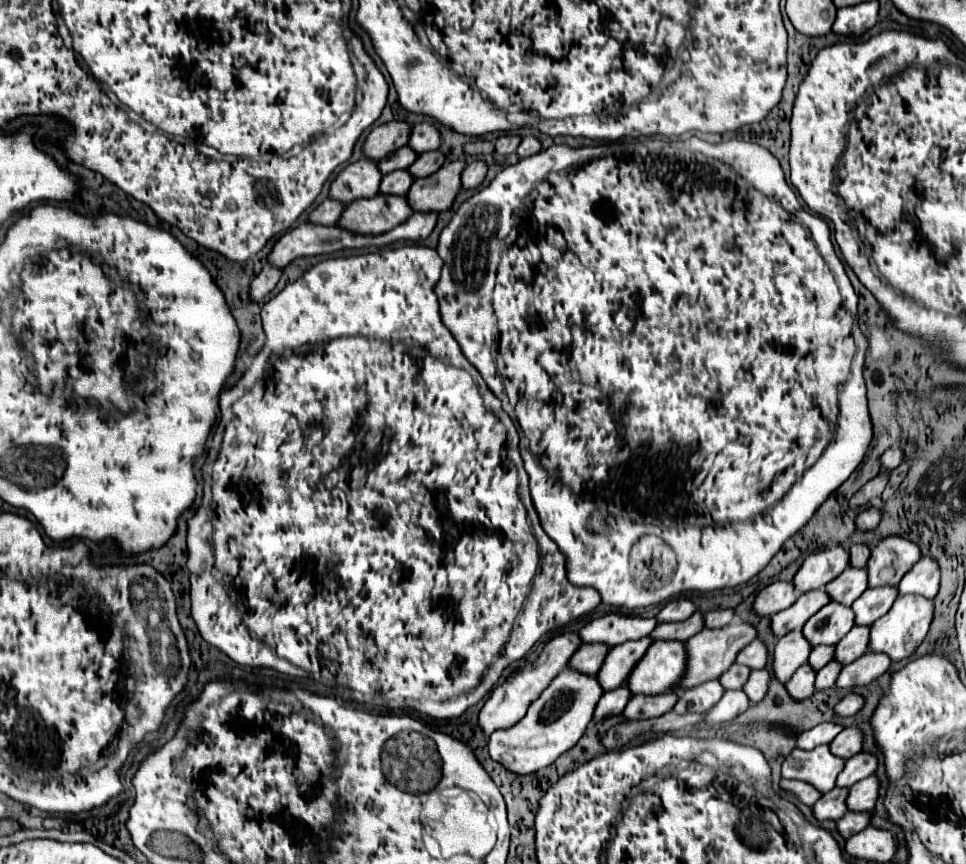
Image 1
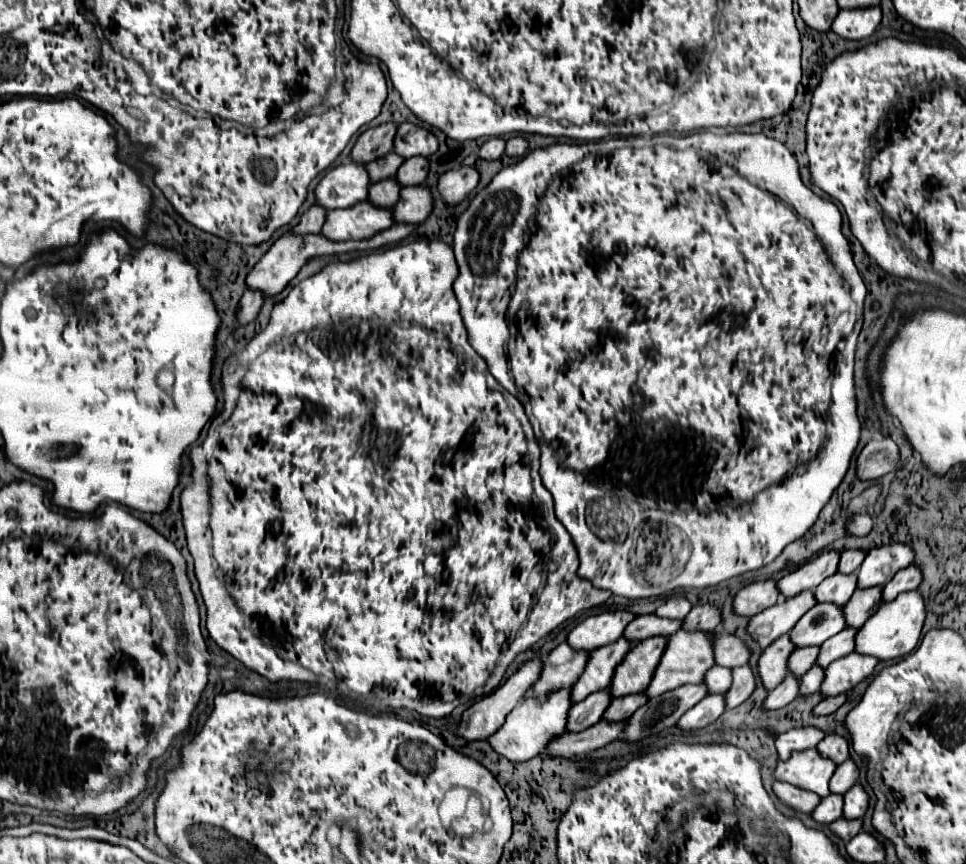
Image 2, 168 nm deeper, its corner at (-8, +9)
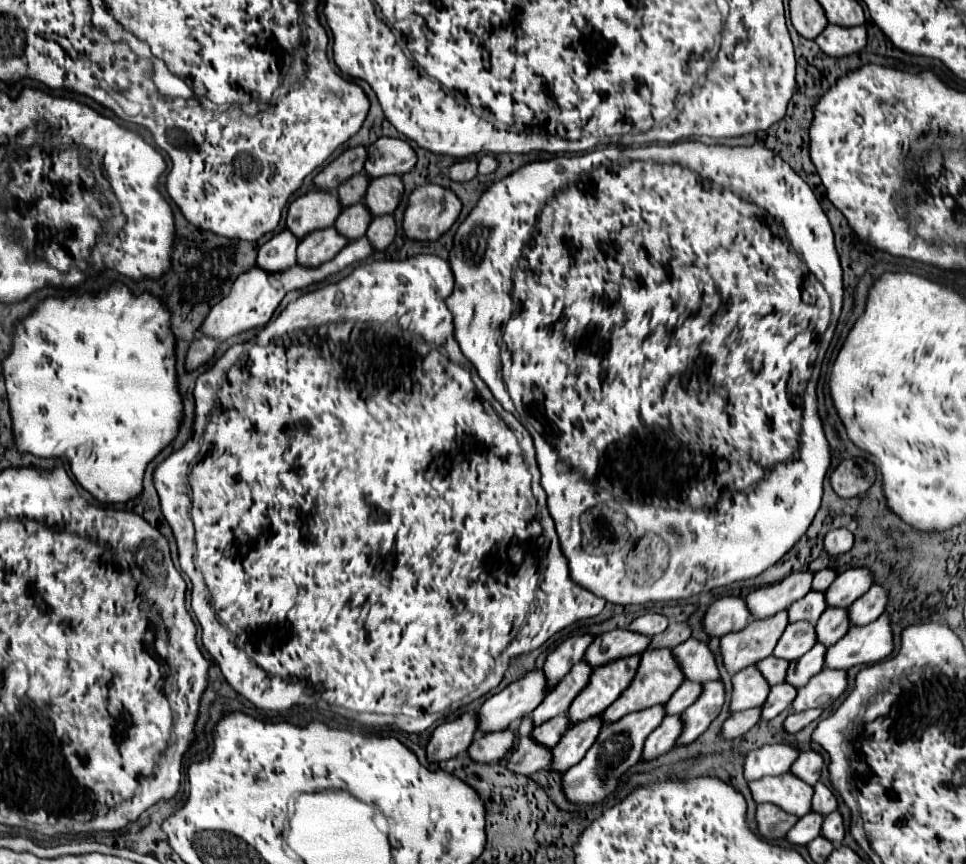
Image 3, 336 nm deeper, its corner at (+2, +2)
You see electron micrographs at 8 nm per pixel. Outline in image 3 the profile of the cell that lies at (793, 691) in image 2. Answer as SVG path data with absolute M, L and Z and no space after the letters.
M759 707L747 709L747 711L739 711L739 713L731 715L731 717L723 723L723 727L721 727L721 737L723 737L723 739L741 737L741 735L747 733L757 721L759 721Z

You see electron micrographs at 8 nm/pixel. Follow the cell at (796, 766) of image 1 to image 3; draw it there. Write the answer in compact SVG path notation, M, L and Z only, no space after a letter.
M783 773L777 777L767 777L749 783L753 801L771 803L783 809L785 813L803 817L811 811L811 787L807 783L799 783L791 773Z

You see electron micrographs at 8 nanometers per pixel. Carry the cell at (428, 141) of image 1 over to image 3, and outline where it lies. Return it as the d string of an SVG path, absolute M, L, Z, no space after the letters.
M381 137L367 149L367 161L363 171L371 179L383 175L403 175L411 171L415 163L417 163L417 155L409 147L409 143L405 143L403 139Z

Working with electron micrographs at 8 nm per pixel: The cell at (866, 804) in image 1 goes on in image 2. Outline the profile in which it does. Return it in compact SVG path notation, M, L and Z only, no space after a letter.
M859 782L853 788L849 788L849 792L845 792L845 808L843 808L845 818L863 818L867 806L869 806L869 796Z

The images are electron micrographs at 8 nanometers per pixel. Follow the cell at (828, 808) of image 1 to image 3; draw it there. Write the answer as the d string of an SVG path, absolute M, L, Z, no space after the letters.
M803 815L795 825L793 829L787 833L787 841L791 845L807 845L809 841L813 841L815 837L819 837L819 827L823 823L823 817L821 815Z

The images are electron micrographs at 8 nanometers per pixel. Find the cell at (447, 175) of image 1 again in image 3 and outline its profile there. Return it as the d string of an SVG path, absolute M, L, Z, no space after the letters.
M383 215L383 219L373 219L367 227L365 237L369 239L373 251L383 251L395 239L397 227L393 215Z

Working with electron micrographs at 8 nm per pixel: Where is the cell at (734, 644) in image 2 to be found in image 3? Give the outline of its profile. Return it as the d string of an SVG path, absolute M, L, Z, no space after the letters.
M691 637L691 639L683 641L681 645L673 647L671 653L677 659L677 665L681 667L685 679L697 681L697 683L719 679L715 659L705 643Z

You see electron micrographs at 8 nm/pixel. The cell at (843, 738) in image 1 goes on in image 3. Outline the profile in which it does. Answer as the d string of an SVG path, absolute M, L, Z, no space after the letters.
M815 751L799 753L797 761L791 765L791 773L795 777L799 777L801 781L805 781L807 785L811 785L811 787L819 781L821 769L823 769L823 757Z

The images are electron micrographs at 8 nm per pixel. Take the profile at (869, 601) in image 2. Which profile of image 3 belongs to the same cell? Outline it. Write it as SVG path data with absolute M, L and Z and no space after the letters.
M825 609L823 615L819 617L819 621L815 623L815 635L817 635L817 643L831 647L835 645L835 641L839 641L849 629L847 623L847 609Z

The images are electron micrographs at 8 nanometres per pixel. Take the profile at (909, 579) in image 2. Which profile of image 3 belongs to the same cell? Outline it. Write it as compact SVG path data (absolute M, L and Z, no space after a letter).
M873 585L865 595L855 599L847 607L849 625L855 625L855 627L869 625L885 611L885 605L887 605L887 595L883 595L883 591L879 591L879 587Z

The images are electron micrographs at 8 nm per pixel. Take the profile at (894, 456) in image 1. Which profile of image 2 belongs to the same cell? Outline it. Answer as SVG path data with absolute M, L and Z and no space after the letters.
M891 438L871 440L857 458L857 476L861 480L877 480L891 472L899 462L899 448Z

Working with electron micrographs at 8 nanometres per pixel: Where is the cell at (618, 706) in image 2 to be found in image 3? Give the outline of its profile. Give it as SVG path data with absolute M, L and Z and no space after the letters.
M591 717L587 721L569 727L567 733L563 733L563 739L555 747L551 747L549 771L563 773L575 763L579 763L587 753L587 749L595 743L597 735L601 733L601 727L603 727L601 717Z

